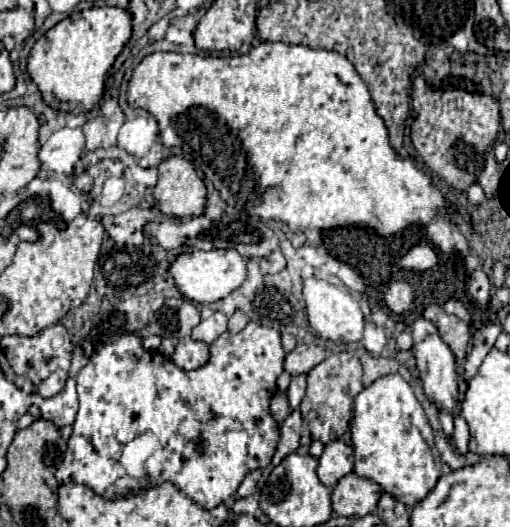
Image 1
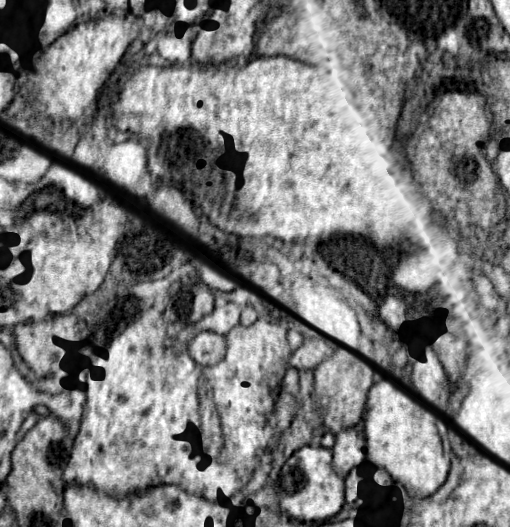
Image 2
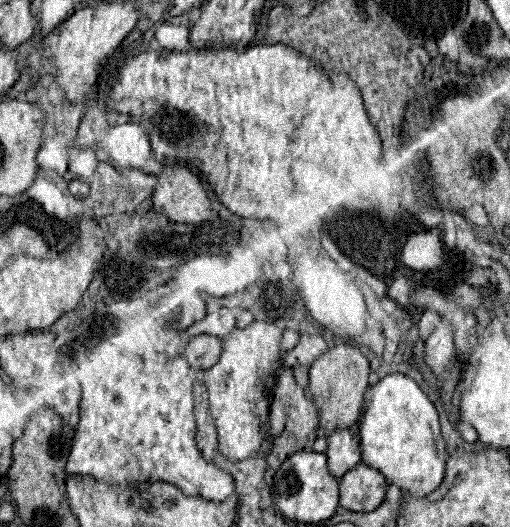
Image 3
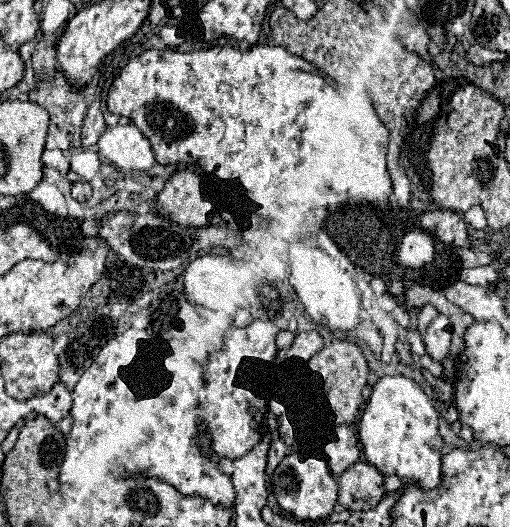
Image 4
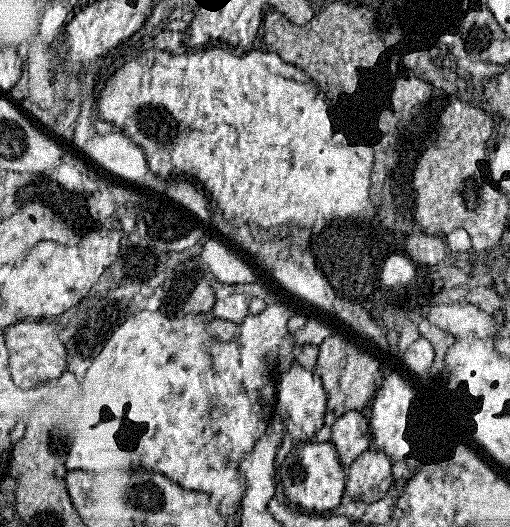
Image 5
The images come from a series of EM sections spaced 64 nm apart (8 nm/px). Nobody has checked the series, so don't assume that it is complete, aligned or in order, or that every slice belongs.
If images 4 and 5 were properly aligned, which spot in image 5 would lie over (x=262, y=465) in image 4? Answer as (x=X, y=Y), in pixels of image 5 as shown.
(x=269, y=457)

